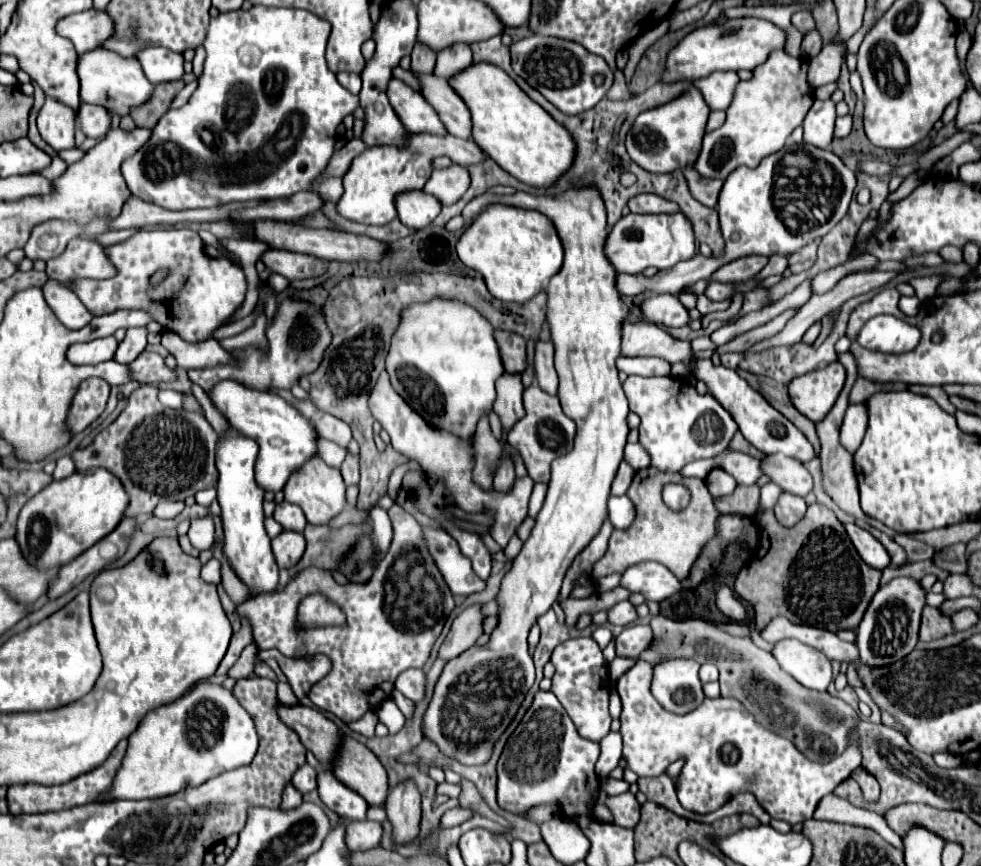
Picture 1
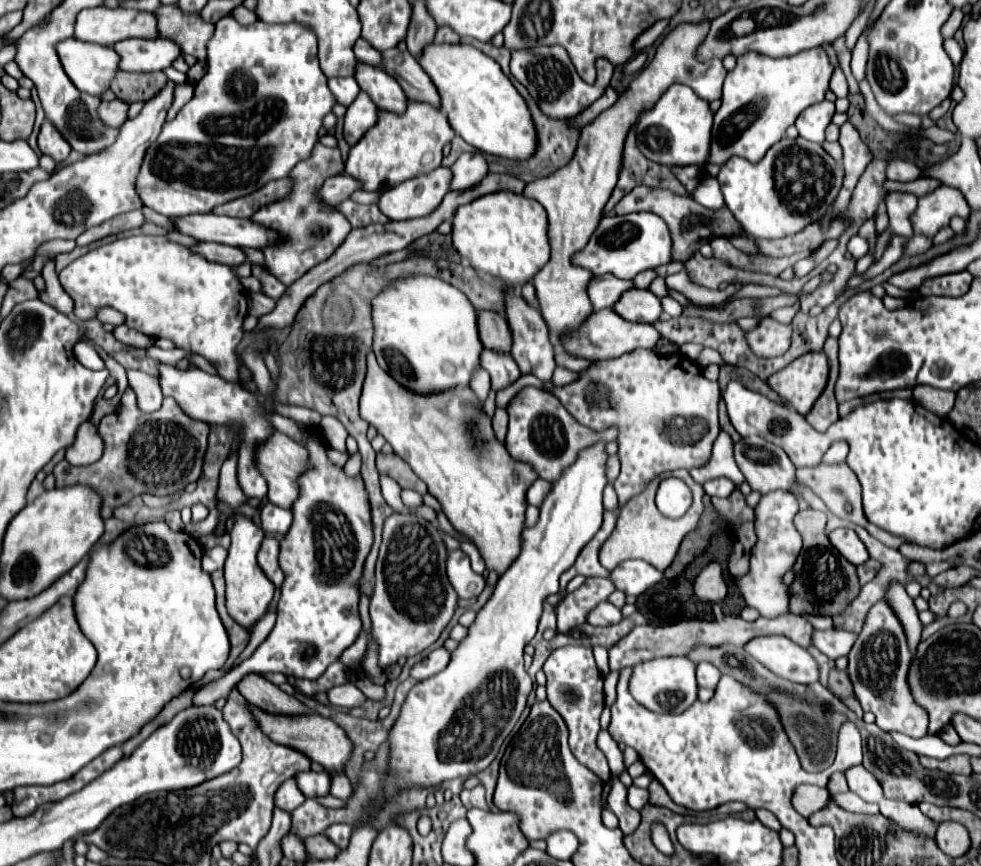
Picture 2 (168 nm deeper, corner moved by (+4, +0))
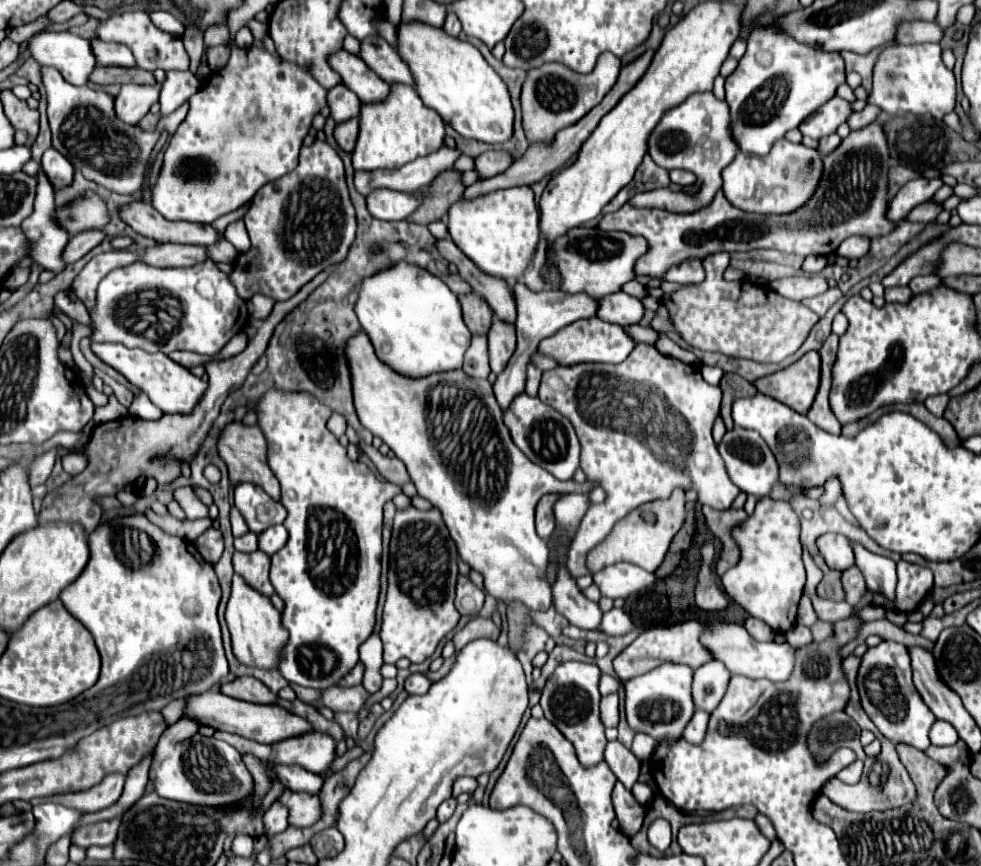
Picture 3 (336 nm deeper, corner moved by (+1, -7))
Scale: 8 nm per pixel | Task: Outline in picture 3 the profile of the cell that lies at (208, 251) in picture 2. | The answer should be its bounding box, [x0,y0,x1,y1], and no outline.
[143,244,209,266]

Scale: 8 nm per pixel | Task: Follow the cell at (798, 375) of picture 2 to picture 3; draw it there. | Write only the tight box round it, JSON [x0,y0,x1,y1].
[755,352,821,414]

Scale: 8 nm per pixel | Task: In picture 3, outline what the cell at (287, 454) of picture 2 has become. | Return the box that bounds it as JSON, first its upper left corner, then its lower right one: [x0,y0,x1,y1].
[219,422,281,502]

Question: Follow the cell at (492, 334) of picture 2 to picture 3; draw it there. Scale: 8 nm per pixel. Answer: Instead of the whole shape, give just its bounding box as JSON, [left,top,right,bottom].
[459,294,493,334]

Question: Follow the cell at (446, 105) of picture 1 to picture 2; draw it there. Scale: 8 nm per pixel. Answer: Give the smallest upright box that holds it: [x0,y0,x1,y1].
[382,47,440,109]

